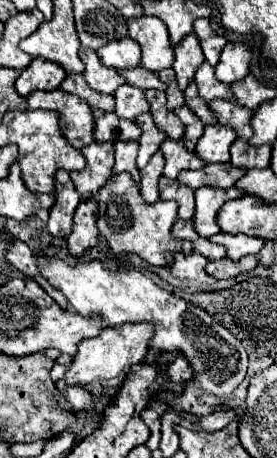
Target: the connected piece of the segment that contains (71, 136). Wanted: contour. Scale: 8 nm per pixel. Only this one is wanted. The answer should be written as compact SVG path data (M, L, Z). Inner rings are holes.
M60 88L52 92L32 92L28 98L30 110L54 110L60 114L60 126L64 138L76 150L92 144L92 110L88 104L72 94L64 94Z

